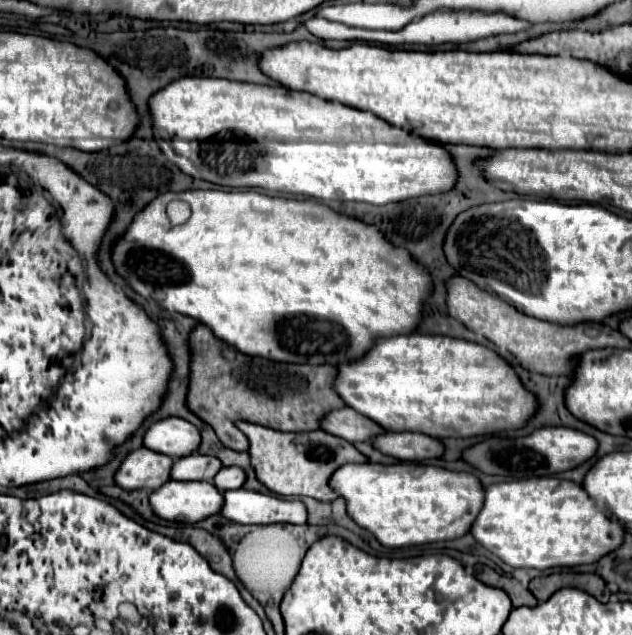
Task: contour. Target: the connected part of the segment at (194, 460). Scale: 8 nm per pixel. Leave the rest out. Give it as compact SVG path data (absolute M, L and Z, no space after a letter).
M192 453L188 457L176 459L172 467L172 479L178 481L212 481L216 473L222 469L220 459L210 455Z

